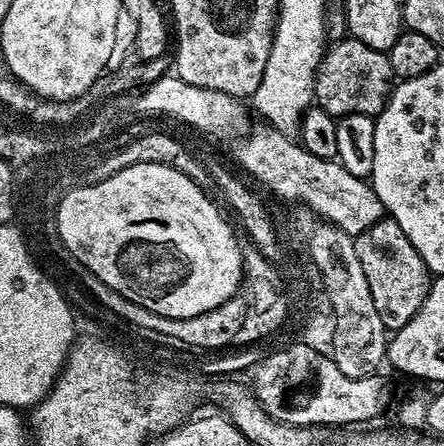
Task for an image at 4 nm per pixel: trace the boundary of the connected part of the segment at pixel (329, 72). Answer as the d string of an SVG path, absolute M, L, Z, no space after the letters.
M351 35L332 44L327 46L316 70L315 104L337 119L346 115L375 118L376 114L383 111L384 102L388 100L388 95L394 88L394 74L387 52L366 47L366 43Z

